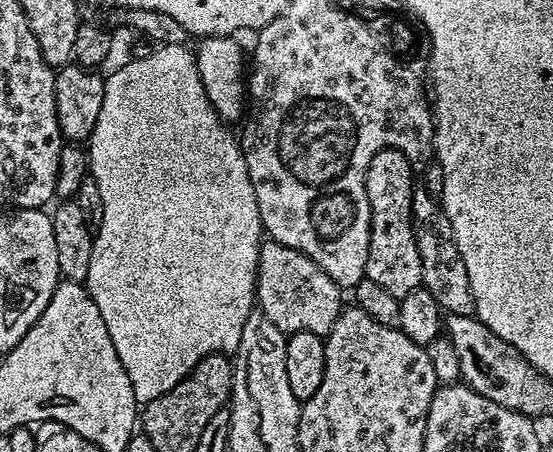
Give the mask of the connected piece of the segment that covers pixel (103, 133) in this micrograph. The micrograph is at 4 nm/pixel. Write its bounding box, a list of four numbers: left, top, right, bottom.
[85,44,264,405]

